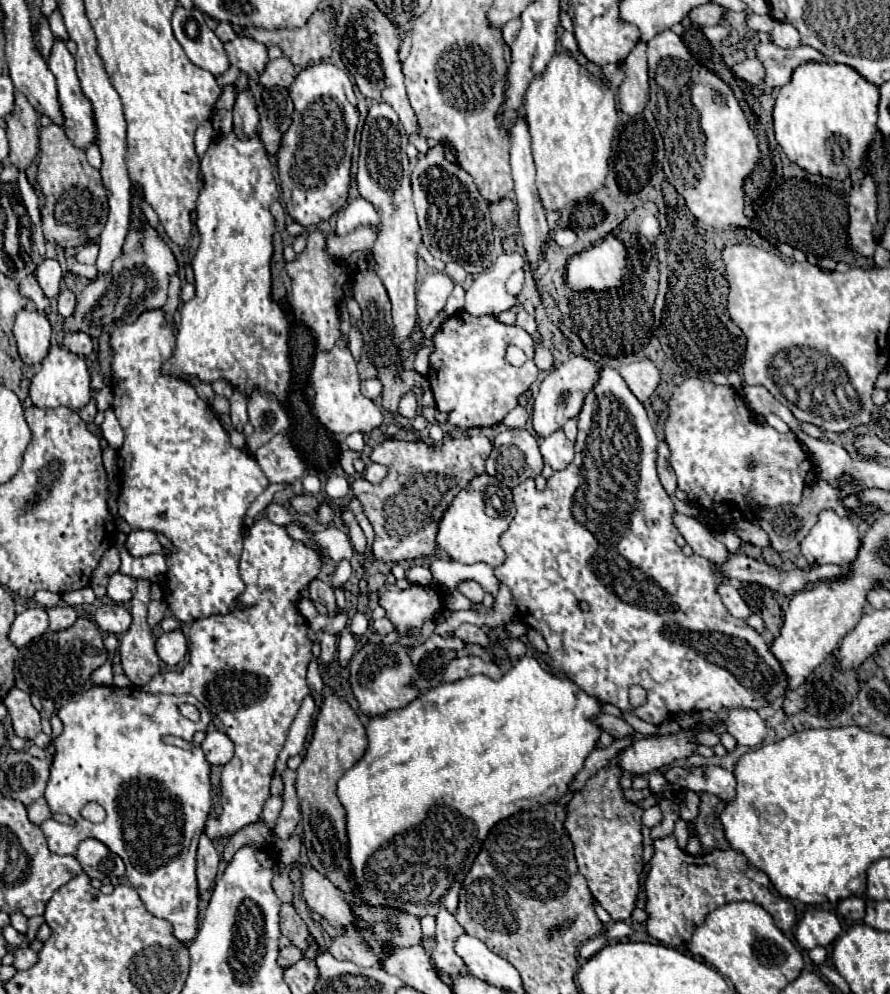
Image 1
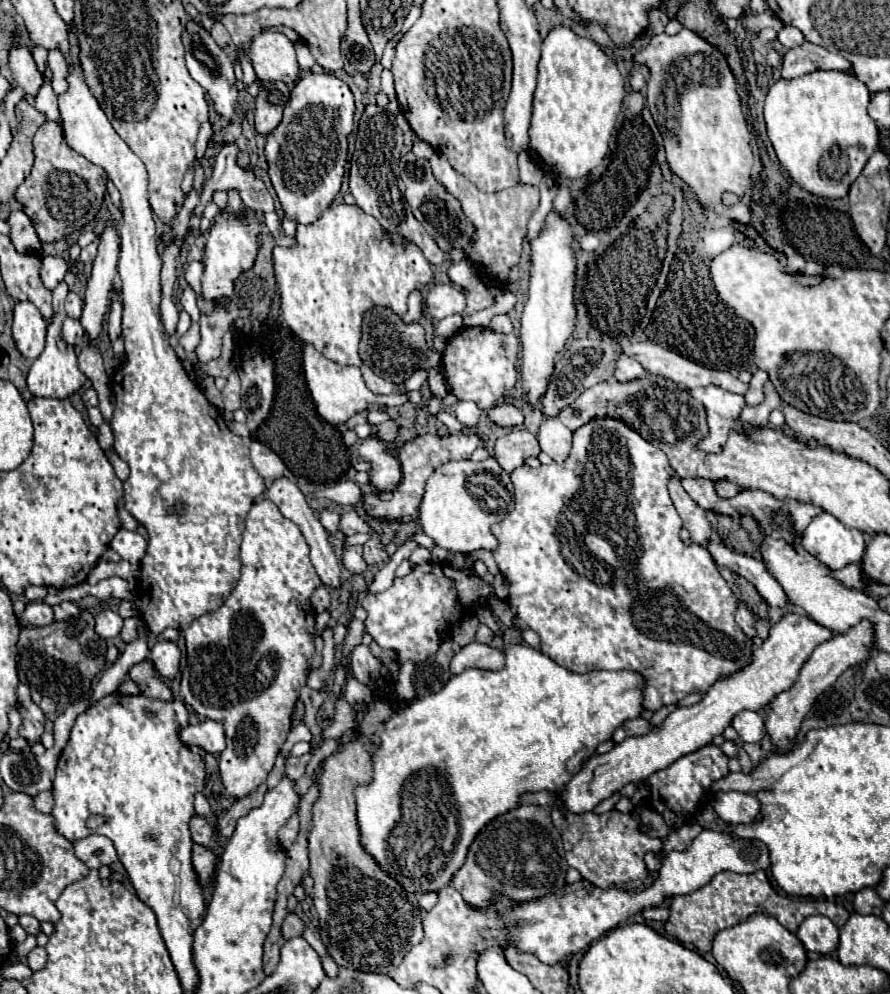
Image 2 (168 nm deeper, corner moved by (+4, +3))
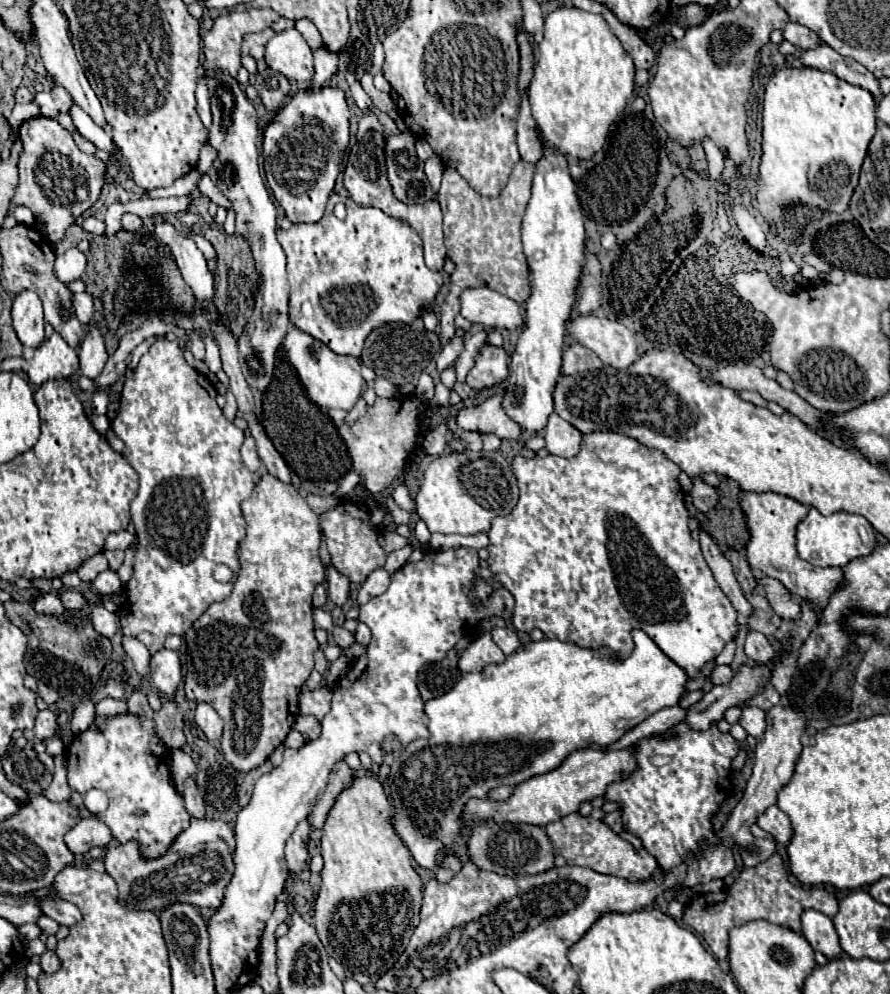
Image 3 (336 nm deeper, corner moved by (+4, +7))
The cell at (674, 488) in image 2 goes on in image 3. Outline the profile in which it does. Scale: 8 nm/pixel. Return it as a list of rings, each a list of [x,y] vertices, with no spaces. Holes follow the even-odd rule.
[[[701,529],[701,537],[699,537],[699,543],[701,543],[701,551],[703,551],[703,557],[709,565],[709,569],[713,571],[713,577],[715,581],[719,583],[719,587],[723,589],[723,593],[729,597],[729,601],[733,603],[733,607],[737,609],[739,615],[743,617],[749,617],[755,607],[747,601],[745,593],[741,591],[735,575],[733,575],[733,569],[731,569],[731,563],[723,557],[723,553],[719,551],[719,547],[715,545],[715,541],[709,537],[709,533],[705,533]]]

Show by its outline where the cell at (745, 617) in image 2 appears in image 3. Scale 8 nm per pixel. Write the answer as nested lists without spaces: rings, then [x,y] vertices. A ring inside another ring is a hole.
[[[749,631],[747,641],[745,641],[745,653],[757,665],[771,665],[775,661],[773,647],[769,645],[767,637],[757,633],[757,631]]]

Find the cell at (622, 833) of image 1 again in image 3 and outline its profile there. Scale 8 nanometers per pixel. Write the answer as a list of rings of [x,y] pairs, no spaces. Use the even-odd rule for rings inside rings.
[[[571,813],[561,821],[545,825],[545,833],[551,841],[555,855],[561,855],[567,861],[567,865],[589,867],[597,873],[615,875],[627,881],[647,881],[657,869],[657,861],[653,859],[653,855],[649,855],[645,849],[635,849],[631,843],[613,833],[603,821],[597,821],[593,817]]]

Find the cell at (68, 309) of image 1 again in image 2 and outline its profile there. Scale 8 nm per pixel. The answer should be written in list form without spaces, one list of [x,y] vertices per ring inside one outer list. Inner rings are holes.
[[[69,291],[67,299],[65,299],[65,313],[69,317],[73,317],[73,319],[79,319],[81,317],[81,309],[83,309],[83,299],[77,293]]]

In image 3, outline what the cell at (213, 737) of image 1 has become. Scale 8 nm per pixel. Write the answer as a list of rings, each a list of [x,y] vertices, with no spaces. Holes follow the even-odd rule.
[[[197,703],[195,707],[195,725],[205,733],[209,741],[215,741],[221,737],[223,731],[223,721],[219,713],[213,709],[209,703]]]

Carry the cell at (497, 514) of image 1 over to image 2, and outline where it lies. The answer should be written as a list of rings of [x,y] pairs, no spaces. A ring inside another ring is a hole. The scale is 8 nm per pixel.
[[[489,457],[487,461],[451,461],[437,469],[429,481],[421,501],[419,523],[439,547],[453,553],[475,553],[479,549],[495,551],[499,541],[493,537],[489,527],[507,517],[513,509],[513,485],[509,475],[499,463]]]

